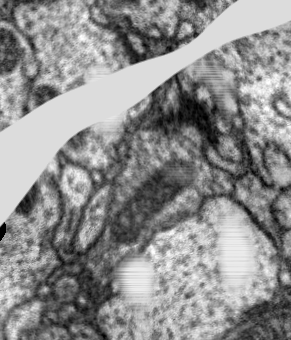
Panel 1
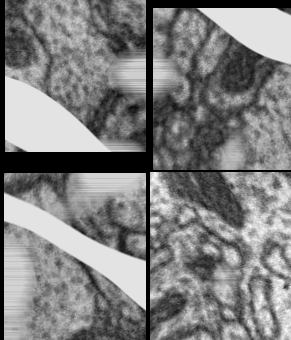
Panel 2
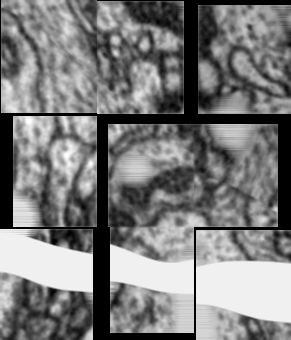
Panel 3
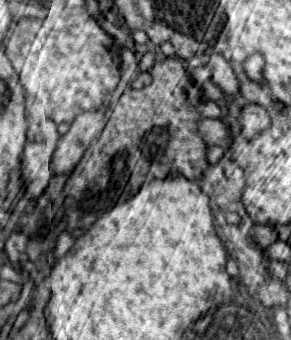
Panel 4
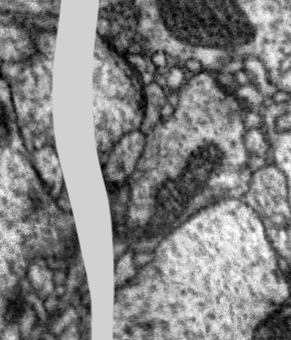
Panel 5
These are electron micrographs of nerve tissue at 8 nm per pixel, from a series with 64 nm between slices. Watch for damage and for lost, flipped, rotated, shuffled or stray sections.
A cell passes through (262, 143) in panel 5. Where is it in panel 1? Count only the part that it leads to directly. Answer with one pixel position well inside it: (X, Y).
(231, 148)

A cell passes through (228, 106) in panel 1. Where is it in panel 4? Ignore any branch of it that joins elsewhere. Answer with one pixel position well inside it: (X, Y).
(223, 75)

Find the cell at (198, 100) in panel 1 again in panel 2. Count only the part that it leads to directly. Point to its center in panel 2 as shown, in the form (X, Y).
(212, 252)

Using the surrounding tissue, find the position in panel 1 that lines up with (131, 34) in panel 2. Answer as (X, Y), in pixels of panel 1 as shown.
(131, 27)

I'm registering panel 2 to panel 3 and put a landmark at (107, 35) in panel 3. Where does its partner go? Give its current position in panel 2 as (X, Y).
(140, 34)

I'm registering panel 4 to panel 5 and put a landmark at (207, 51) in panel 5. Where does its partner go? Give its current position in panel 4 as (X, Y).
(182, 39)

